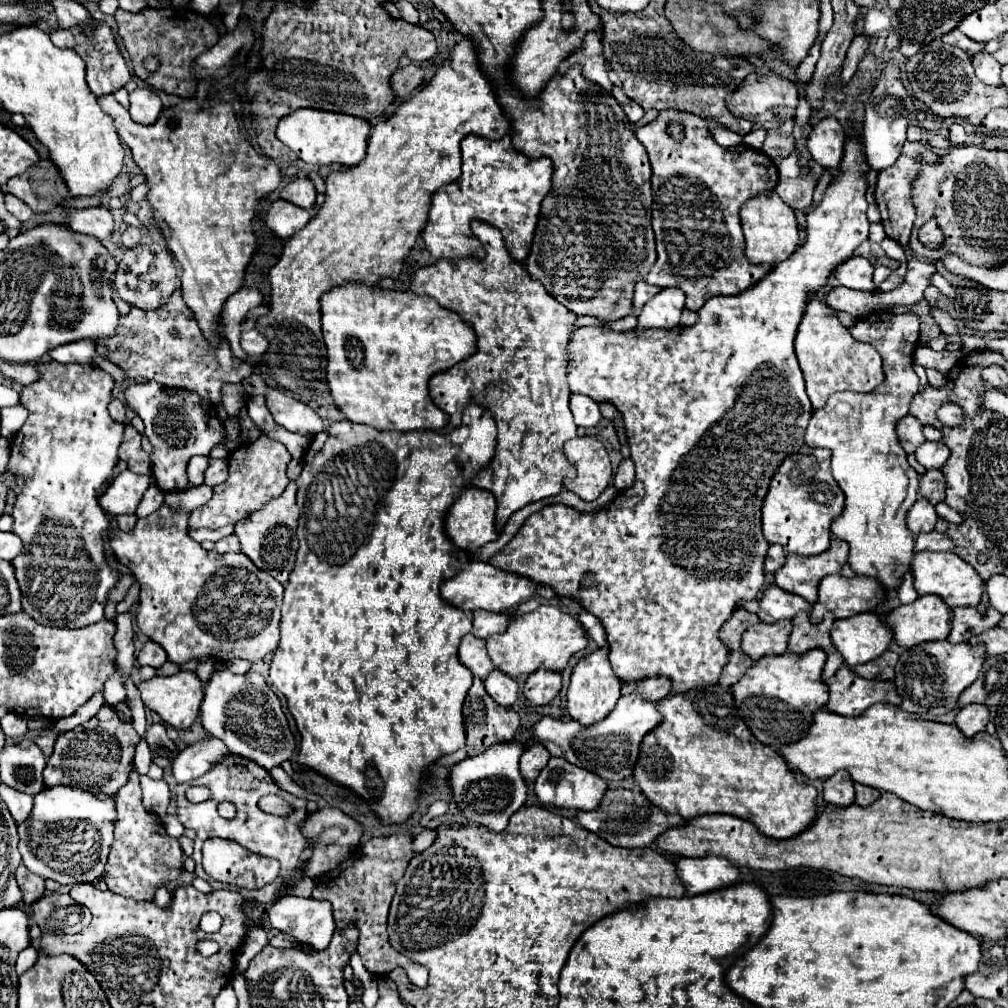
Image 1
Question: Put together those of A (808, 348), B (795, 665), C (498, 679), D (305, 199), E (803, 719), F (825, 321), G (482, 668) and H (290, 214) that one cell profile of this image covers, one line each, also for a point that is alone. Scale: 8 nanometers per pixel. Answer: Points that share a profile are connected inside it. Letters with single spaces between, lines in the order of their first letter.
A F
B E
C
D
G
H

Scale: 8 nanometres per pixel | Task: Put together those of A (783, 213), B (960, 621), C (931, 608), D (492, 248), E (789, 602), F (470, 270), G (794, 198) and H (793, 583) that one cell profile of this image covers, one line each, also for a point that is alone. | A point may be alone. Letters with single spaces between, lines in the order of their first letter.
A
B
C
D F
E
G
H

